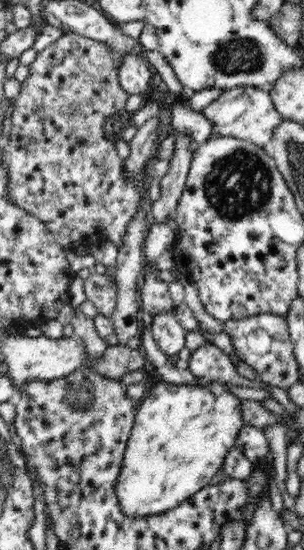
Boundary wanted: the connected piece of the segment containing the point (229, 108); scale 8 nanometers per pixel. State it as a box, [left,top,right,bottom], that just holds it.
[201,85,282,148]

